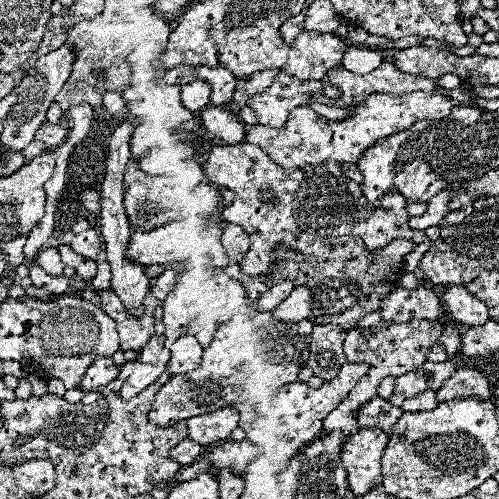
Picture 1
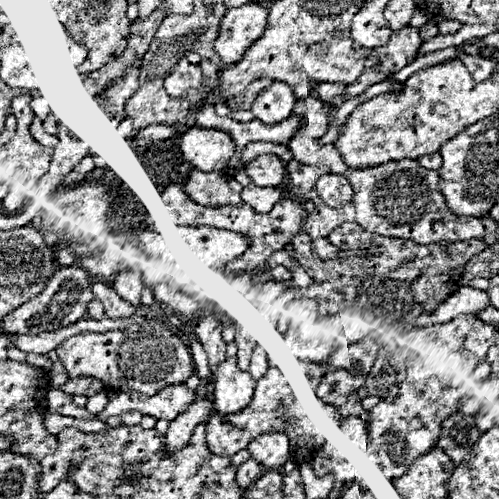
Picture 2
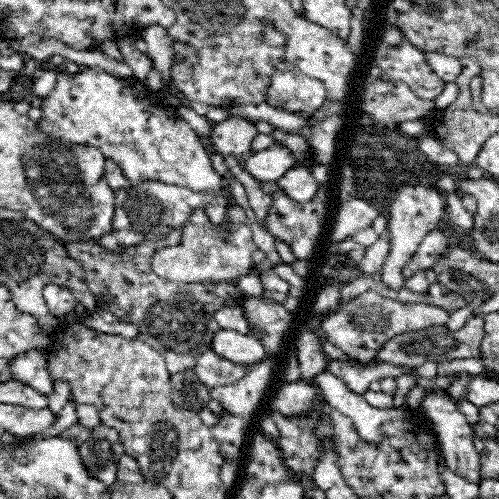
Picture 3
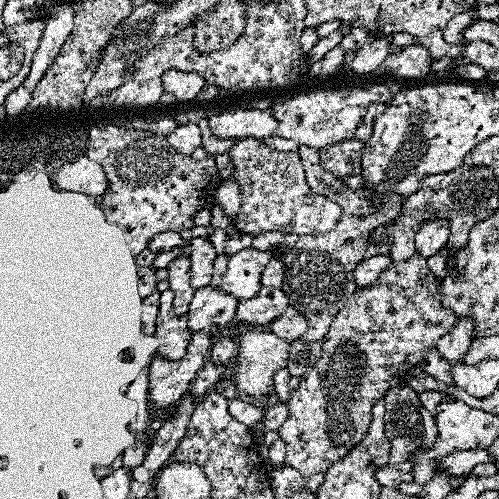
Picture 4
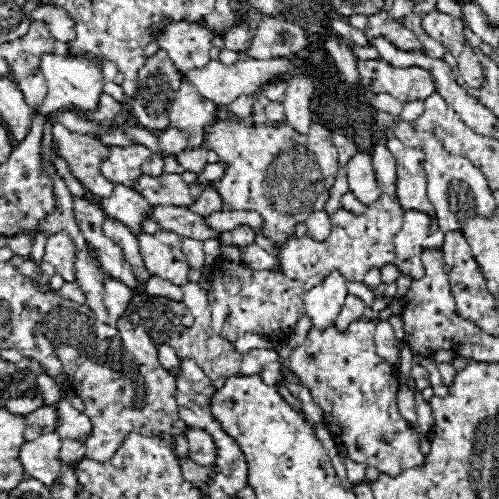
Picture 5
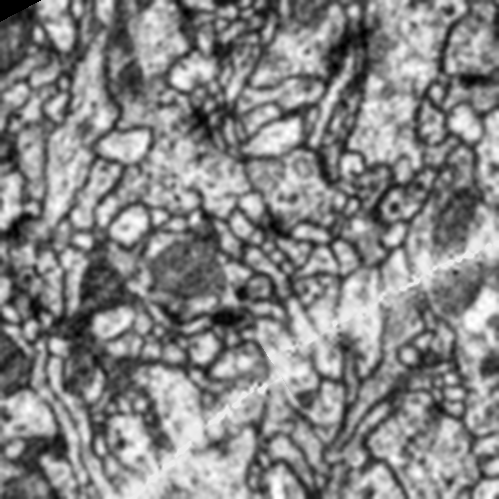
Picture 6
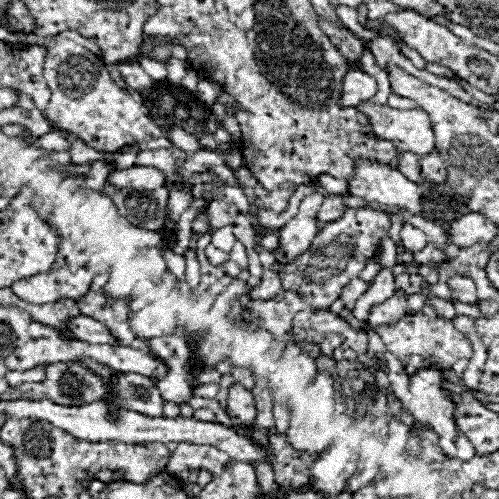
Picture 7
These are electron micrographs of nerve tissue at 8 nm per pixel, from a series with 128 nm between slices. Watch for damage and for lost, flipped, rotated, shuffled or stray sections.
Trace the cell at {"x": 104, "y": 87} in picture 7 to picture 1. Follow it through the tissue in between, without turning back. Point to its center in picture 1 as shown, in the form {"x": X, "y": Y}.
{"x": 307, "y": 139}

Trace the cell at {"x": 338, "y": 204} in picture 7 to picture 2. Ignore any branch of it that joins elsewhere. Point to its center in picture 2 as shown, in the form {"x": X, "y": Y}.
{"x": 259, "y": 360}

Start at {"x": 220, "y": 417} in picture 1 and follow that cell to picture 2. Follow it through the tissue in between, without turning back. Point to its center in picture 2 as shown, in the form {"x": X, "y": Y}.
{"x": 273, "y": 451}

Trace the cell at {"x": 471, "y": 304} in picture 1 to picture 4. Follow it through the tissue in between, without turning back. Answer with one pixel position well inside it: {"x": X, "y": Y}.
{"x": 432, "y": 238}

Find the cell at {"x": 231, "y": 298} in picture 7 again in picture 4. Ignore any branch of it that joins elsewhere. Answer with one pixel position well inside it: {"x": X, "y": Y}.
{"x": 168, "y": 241}

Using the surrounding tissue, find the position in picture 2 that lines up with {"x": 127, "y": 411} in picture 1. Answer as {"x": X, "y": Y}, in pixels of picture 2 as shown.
{"x": 182, "y": 446}

